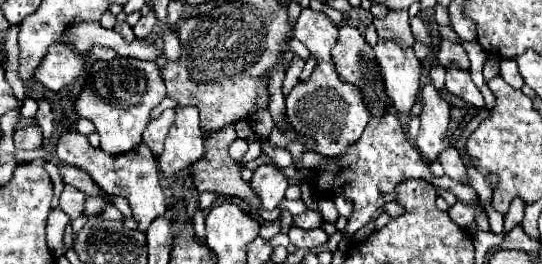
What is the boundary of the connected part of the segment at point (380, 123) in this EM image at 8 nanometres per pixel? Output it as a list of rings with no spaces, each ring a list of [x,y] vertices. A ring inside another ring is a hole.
[[[392,112],[384,114],[384,118],[370,118],[364,134],[360,136],[360,140],[356,140],[356,142],[352,142],[352,146],[348,146],[346,154],[336,156],[336,158],[326,156],[322,166],[312,170],[312,174],[308,178],[308,186],[318,200],[344,196],[354,202],[354,212],[348,218],[348,226],[344,230],[348,236],[352,236],[356,230],[360,230],[364,224],[368,224],[374,218],[378,208],[382,208],[386,202],[392,202],[394,186],[408,178],[422,178],[442,190],[450,190],[458,198],[458,202],[468,204],[476,210],[478,228],[488,230],[488,218],[486,218],[486,212],[482,210],[482,206],[478,204],[476,190],[472,186],[460,184],[448,176],[442,176],[442,178],[432,176],[428,164],[422,160],[422,156],[416,152],[416,148],[412,148],[412,144],[408,142],[398,116]]]

